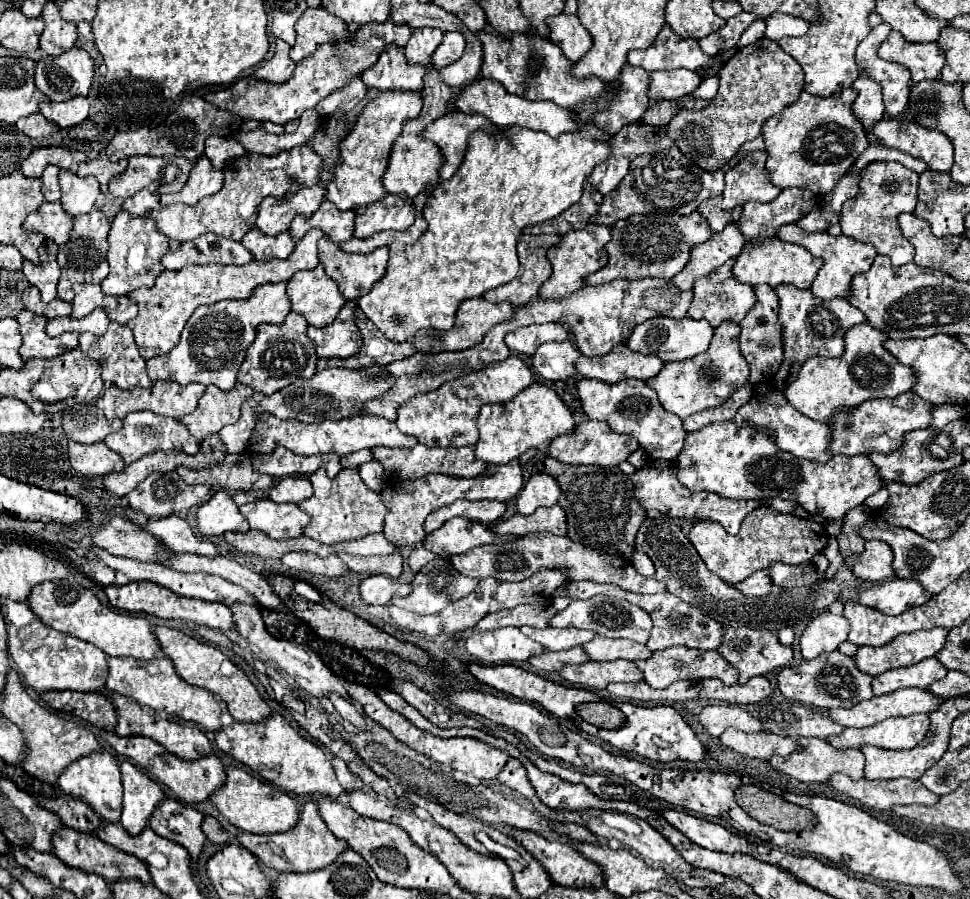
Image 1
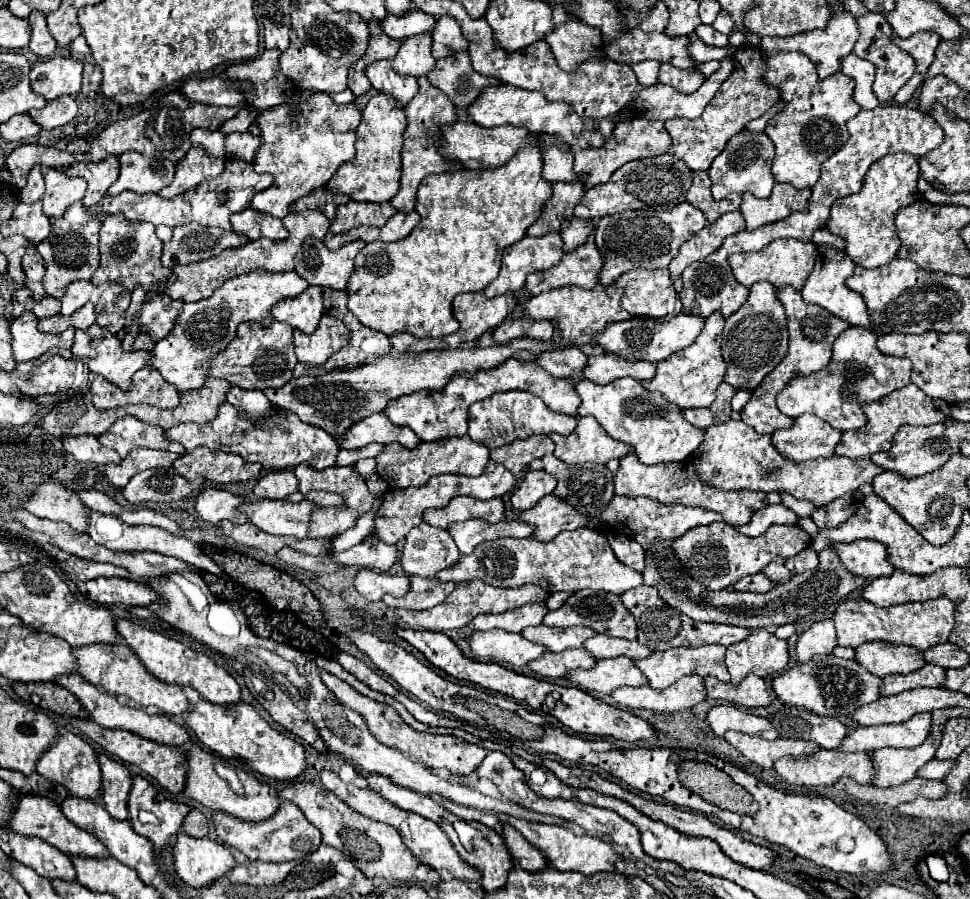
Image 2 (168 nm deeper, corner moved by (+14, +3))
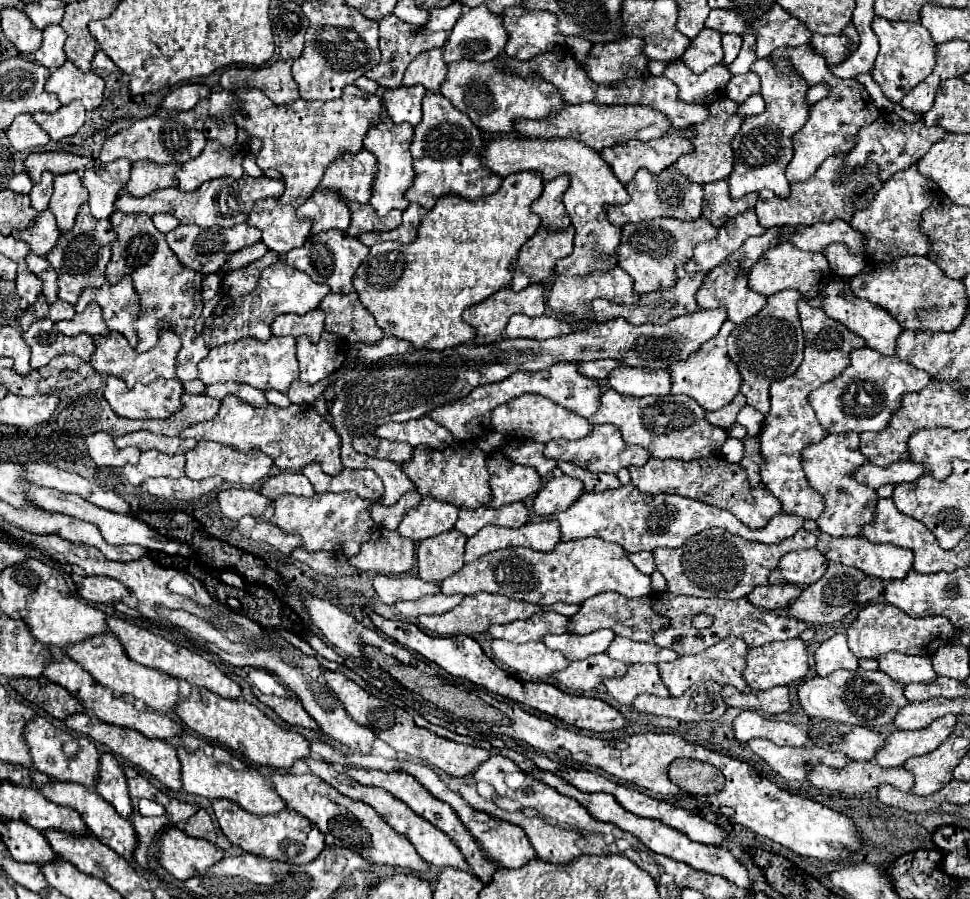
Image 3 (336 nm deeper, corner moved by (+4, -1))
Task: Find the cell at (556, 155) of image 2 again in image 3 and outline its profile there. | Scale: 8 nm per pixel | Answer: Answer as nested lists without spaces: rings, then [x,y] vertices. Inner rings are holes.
[[[497,139],[489,141],[483,153],[483,163],[497,175],[507,177],[515,171],[539,171],[543,181],[551,181],[557,175],[567,175],[570,186],[562,201],[575,227],[575,247],[569,257],[563,257],[555,265],[557,275],[565,277],[585,277],[595,271],[611,271],[617,267],[617,247],[621,237],[621,227],[611,225],[607,219],[607,205],[627,203],[631,197],[625,185],[611,173],[611,167],[579,141],[571,139]]]

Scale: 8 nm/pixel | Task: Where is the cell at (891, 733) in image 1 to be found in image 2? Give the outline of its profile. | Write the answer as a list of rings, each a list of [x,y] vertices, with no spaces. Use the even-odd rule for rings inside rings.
[[[917,713],[909,721],[897,725],[875,725],[857,727],[849,731],[849,737],[841,741],[841,751],[873,751],[883,747],[917,747],[925,741],[931,727],[929,713]]]

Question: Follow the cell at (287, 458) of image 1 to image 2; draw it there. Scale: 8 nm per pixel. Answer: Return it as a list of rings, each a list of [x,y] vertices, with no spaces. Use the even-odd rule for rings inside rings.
[[[223,403],[219,407],[219,413],[211,423],[203,423],[203,425],[181,423],[165,431],[165,437],[181,443],[187,453],[197,447],[223,449],[227,453],[241,455],[249,463],[261,463],[265,469],[293,469],[299,463],[309,463],[313,469],[323,471],[335,465],[335,457],[339,453],[339,445],[324,429],[303,423],[299,417],[295,417],[289,411],[273,409],[271,419],[253,423],[241,419],[237,409],[233,409],[233,405],[229,403]]]

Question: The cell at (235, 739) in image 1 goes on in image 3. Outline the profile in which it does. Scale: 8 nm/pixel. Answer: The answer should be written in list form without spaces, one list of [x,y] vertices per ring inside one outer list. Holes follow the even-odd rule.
[[[191,687],[191,693],[179,701],[175,713],[195,733],[223,743],[237,757],[249,763],[289,769],[297,759],[305,759],[309,755],[309,741],[301,733],[279,727],[275,721],[263,715],[255,705],[243,699],[225,699],[211,693],[205,687]]]

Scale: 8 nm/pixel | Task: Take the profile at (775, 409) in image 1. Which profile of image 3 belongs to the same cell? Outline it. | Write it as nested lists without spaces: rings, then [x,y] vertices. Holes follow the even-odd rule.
[[[839,433],[827,435],[821,443],[809,445],[803,451],[803,469],[811,487],[823,495],[825,509],[817,519],[821,531],[829,533],[831,537],[851,537],[859,535],[865,525],[873,521],[875,505],[877,505],[877,491],[859,483],[855,473],[861,465],[869,463],[867,457],[859,451],[859,435],[857,433]]]

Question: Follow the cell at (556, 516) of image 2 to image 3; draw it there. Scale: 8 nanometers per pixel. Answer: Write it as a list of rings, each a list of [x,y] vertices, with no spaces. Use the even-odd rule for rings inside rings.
[[[631,483],[605,493],[585,493],[567,511],[557,513],[555,519],[561,525],[561,541],[599,537],[605,541],[619,543],[627,553],[653,551],[657,547],[669,547],[669,549],[681,547],[685,539],[689,539],[691,535],[707,527],[721,527],[733,535],[759,541],[759,543],[779,543],[787,537],[793,537],[793,533],[801,529],[805,521],[803,517],[795,517],[795,515],[777,515],[763,529],[753,531],[741,521],[737,521],[729,511],[723,511],[719,507],[713,507],[695,499],[687,499],[681,495],[673,495],[673,493],[647,495],[637,491]]]

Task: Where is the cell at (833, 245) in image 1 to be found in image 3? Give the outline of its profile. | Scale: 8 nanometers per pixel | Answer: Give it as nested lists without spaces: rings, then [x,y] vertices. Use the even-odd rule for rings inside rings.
[[[837,277],[837,279],[829,281],[829,285],[823,289],[823,311],[831,319],[841,321],[843,325],[847,325],[847,329],[851,329],[853,333],[863,337],[871,349],[879,351],[881,355],[889,355],[889,357],[895,355],[897,337],[903,333],[903,327],[885,309],[879,309],[877,305],[871,305],[869,301],[863,301],[863,299],[851,295],[847,279]]]

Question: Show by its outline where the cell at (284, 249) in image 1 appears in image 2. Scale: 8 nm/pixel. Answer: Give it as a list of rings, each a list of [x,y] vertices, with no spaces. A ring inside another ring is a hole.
[[[245,209],[231,217],[233,231],[245,235],[249,241],[257,241],[261,237],[273,239],[273,241],[285,241],[287,229],[283,227],[281,219],[271,215],[261,215],[253,209]]]

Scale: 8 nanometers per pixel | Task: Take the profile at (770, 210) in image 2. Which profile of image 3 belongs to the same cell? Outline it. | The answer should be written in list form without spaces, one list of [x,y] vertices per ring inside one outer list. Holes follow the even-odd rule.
[[[845,155],[829,157],[827,161],[823,161],[823,165],[819,165],[811,181],[791,183],[791,195],[787,199],[775,197],[775,193],[771,191],[761,191],[759,201],[755,205],[761,227],[769,229],[783,225],[813,225],[819,221],[829,223],[831,219],[843,219],[849,223],[855,211],[865,209],[873,201],[875,193],[883,187],[883,181],[879,181],[879,167],[875,163],[855,167],[849,177],[841,177],[839,169],[843,167],[843,159]]]

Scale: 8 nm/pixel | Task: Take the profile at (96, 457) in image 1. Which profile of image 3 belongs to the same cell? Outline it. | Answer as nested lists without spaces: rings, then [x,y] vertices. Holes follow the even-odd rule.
[[[103,431],[89,435],[85,439],[85,445],[89,449],[91,459],[99,467],[123,467],[127,463],[137,463],[137,459],[139,459],[139,449],[135,449],[135,447],[117,449],[113,443],[113,437]]]

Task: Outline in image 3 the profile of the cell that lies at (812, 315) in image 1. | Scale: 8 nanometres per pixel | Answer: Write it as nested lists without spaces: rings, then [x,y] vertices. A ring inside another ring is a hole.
[[[805,301],[799,303],[799,317],[805,333],[805,357],[791,377],[775,381],[771,385],[771,413],[765,417],[763,429],[759,433],[761,455],[765,459],[759,471],[761,483],[781,501],[785,513],[799,515],[803,519],[817,519],[825,509],[825,503],[823,497],[809,485],[803,473],[801,451],[811,443],[819,443],[827,435],[827,431],[821,429],[807,397],[823,383],[839,377],[839,373],[851,363],[849,353],[853,349],[865,347],[865,341],[839,321],[827,317],[823,309],[815,309]]]

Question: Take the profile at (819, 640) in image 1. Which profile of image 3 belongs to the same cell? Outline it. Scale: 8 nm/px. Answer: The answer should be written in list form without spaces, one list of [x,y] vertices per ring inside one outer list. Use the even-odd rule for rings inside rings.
[[[837,633],[831,639],[827,639],[815,653],[815,671],[817,671],[817,675],[827,677],[837,669],[849,669],[849,671],[859,669],[859,661],[849,651],[847,639],[845,639],[843,633]]]

